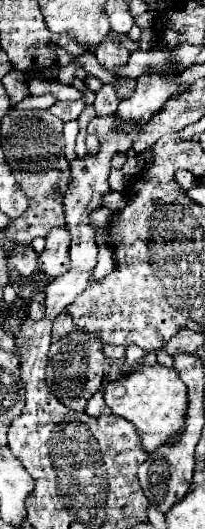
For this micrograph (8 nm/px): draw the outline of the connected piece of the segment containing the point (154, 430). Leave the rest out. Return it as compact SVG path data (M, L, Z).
M143 365L137 367L129 377L111 381L105 389L105 403L111 411L137 427L141 433L141 443L147 453L161 445L171 445L177 441L177 433L185 429L185 409L187 409L187 385L177 377L171 367L163 365Z

